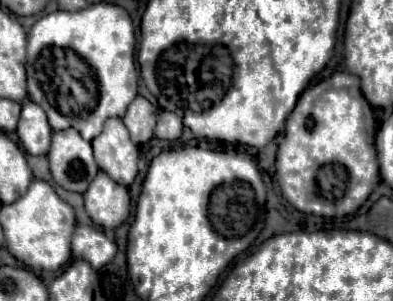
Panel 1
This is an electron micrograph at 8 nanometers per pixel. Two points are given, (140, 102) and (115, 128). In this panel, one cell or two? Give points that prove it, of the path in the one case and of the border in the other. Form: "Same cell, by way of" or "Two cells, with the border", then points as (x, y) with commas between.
Two cells, with the border (122, 118), (125, 127), (129, 130), (131, 141), (141, 147)

